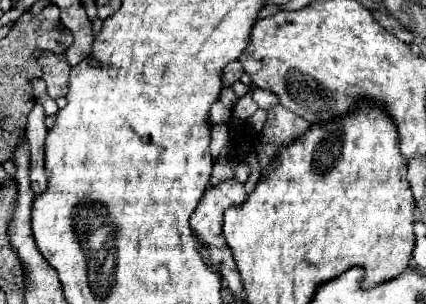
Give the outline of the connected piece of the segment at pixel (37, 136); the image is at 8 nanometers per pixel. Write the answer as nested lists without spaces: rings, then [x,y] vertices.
[[[36,104],[28,116],[26,124],[26,140],[30,144],[30,180],[34,194],[42,194],[46,190],[46,174],[44,174],[44,140],[48,134],[48,128],[44,124],[44,110],[40,104]]]

